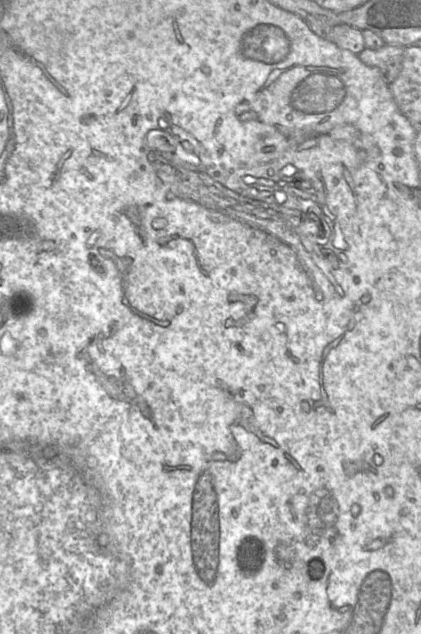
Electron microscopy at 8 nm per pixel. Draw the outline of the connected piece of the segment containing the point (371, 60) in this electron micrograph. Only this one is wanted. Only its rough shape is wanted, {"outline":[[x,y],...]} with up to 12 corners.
{"outline":[[364,48],[358,57],[392,83],[401,72],[404,48]]}

